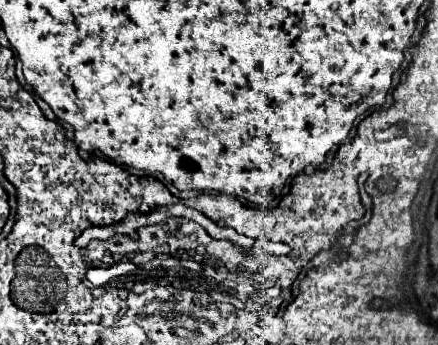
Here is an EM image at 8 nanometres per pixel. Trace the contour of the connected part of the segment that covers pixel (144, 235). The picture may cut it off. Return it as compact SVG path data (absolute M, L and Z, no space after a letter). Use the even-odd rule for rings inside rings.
M146 225L140 227L136 232L138 234L138 239L136 239L136 252L147 251L152 252L157 244L153 244L153 237L151 233L157 233L157 229L167 229L167 225Z

